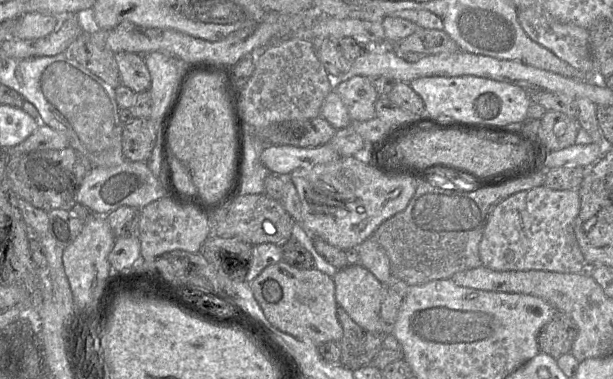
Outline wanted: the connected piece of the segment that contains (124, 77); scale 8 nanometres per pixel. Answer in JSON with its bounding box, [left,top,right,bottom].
[114,52,151,94]

